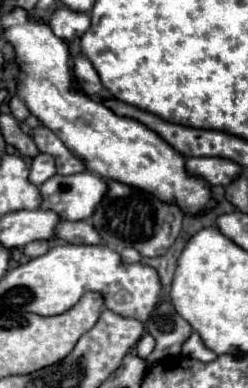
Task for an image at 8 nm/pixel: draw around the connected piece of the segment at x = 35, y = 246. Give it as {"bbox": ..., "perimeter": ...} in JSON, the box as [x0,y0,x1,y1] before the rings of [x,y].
{"bbox":[24,240,50,258],"perimeter":[[[38,240],[38,242],[30,242],[30,244],[26,244],[26,246],[24,246],[24,254],[26,254],[28,258],[38,258],[38,256],[46,254],[48,248],[50,248],[50,246],[48,246],[46,240]]]}

